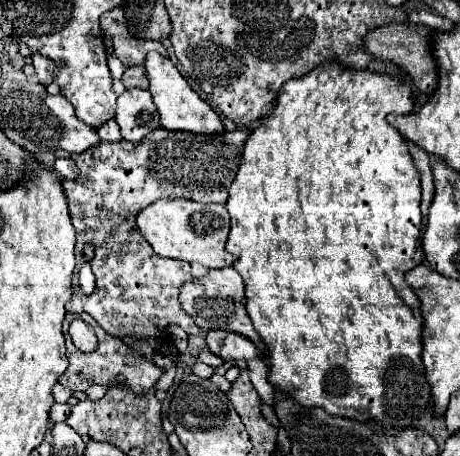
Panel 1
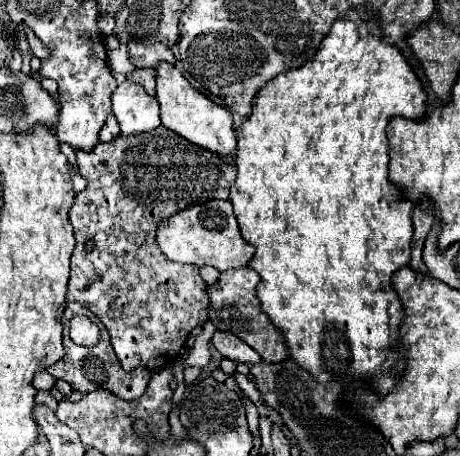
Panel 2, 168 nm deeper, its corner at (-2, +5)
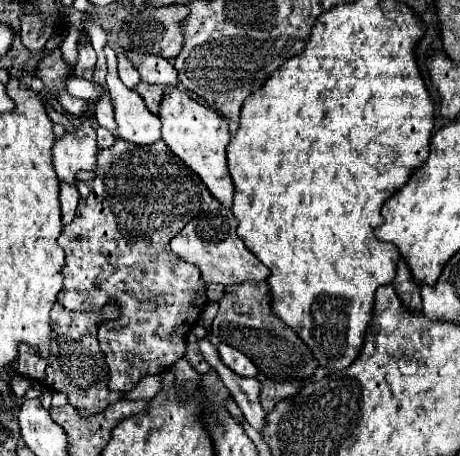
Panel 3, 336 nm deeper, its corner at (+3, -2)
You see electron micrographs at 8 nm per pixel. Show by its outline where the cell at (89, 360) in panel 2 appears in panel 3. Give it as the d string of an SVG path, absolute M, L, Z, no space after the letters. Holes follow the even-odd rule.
M54 303L52 311L50 311L50 319L52 319L52 341L50 341L50 355L46 359L42 359L40 355L36 355L36 351L32 351L32 347L28 345L20 345L20 359L16 359L14 371L18 371L20 375L40 381L44 385L48 385L54 391L62 391L68 395L68 403L74 405L80 413L84 415L92 415L98 411L104 411L104 407L112 405L112 401L116 399L124 399L124 393L114 393L108 389L108 365L104 359L104 353L98 349L98 341L96 341L96 331L98 331L98 323L106 320L117 319L116 307L108 305L106 311L92 315L92 313L76 313L76 311L68 311L64 307L60 307L60 303Z

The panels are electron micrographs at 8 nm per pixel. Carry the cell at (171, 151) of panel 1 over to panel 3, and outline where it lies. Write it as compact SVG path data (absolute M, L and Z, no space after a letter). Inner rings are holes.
M118 139L112 147L98 151L96 177L92 181L80 181L80 203L74 221L62 229L58 245L66 253L62 267L64 289L58 293L58 301L70 309L104 309L108 303L120 307L120 317L98 325L98 343L106 355L110 369L112 391L132 391L136 383L148 375L160 375L168 371L178 359L184 357L186 335L200 319L206 297L206 285L200 271L182 259L172 259L168 243L180 229L194 219L206 207L220 207L212 193L188 165L178 159L164 141L152 145L136 145Z

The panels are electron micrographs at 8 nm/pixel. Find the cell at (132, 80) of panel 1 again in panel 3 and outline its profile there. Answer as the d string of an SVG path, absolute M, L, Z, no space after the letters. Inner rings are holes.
M138 83L136 85L136 91L142 95L146 107L154 113L158 113L158 105L160 105L160 99L162 95L166 93L166 87L152 87L150 83Z

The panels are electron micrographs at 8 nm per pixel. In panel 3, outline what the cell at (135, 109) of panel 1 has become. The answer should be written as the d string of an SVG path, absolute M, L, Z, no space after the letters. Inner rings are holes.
M110 45L104 49L106 59L108 59L108 77L106 85L110 91L110 99L114 105L114 119L118 125L118 135L126 141L140 143L140 145L150 145L160 139L160 119L152 111L146 109L142 97L128 89L118 73L116 73L116 55Z

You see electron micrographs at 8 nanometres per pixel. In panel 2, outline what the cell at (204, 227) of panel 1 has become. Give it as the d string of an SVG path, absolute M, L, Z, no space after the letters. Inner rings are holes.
M211 200L207 204L191 206L177 216L171 216L165 224L159 226L157 244L161 252L181 264L195 264L195 266L213 266L219 272L231 268L245 268L255 254L255 248L241 238L233 204L229 200Z

